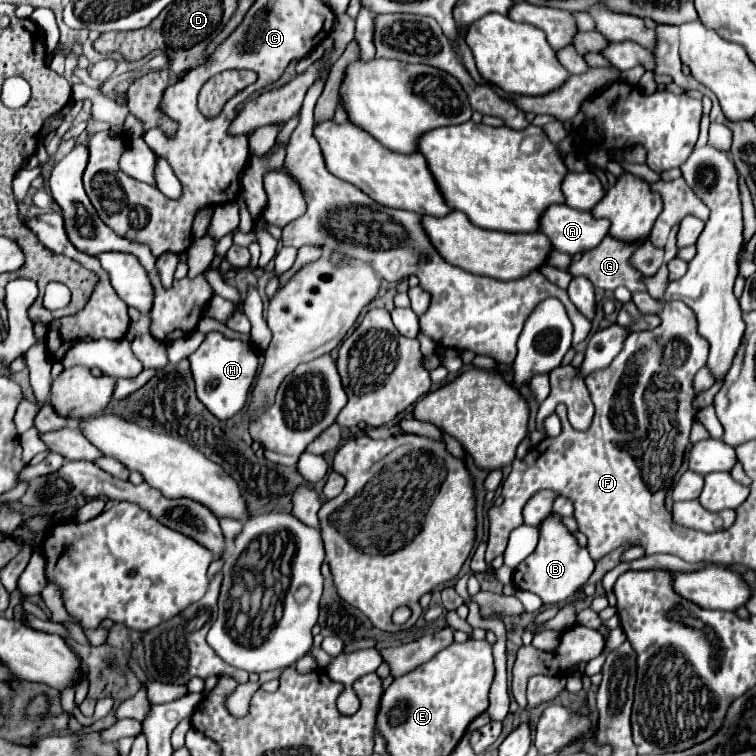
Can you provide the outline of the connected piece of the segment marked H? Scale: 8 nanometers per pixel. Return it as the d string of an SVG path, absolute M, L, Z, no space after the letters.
M208 333L198 351L194 351L188 359L192 363L192 377L196 381L196 397L208 411L214 413L214 417L220 417L220 421L232 419L248 405L258 373L258 355L250 343L226 339L222 333Z

